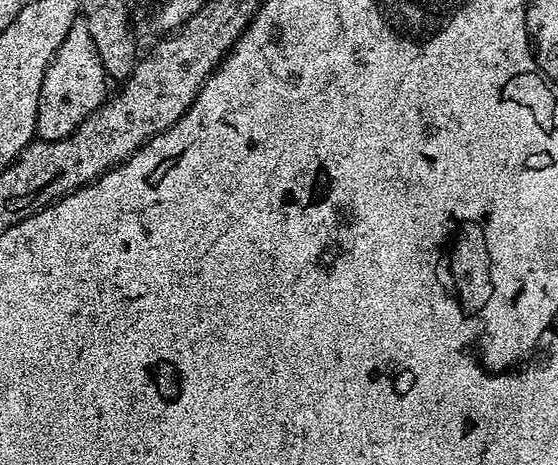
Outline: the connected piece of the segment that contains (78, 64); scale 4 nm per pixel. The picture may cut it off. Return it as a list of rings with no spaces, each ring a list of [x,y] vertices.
[[[78,18],[70,26],[62,46],[52,56],[42,78],[42,90],[38,94],[38,114],[36,115],[36,136],[42,140],[66,138],[84,121],[109,95],[109,77],[105,75],[98,50],[90,38],[89,27],[83,18]]]

